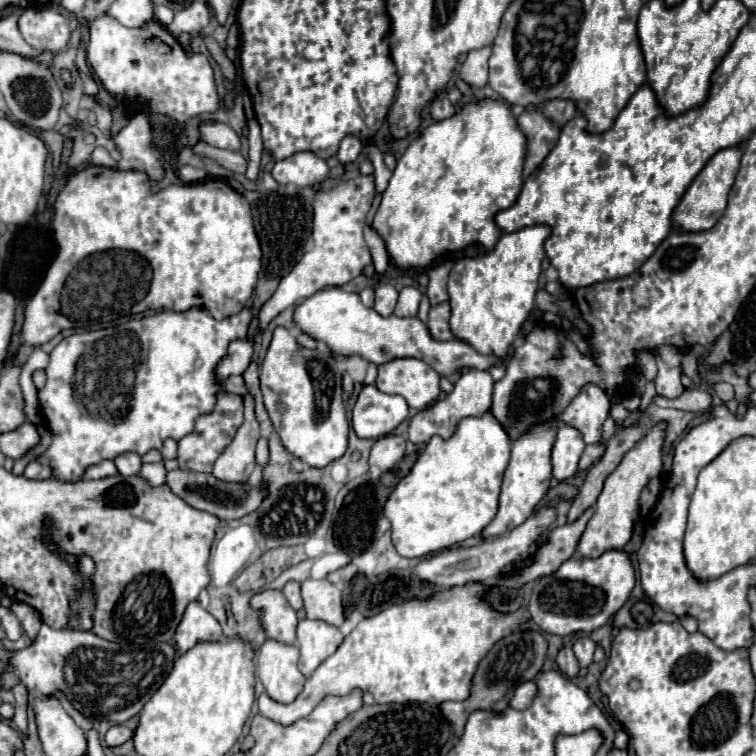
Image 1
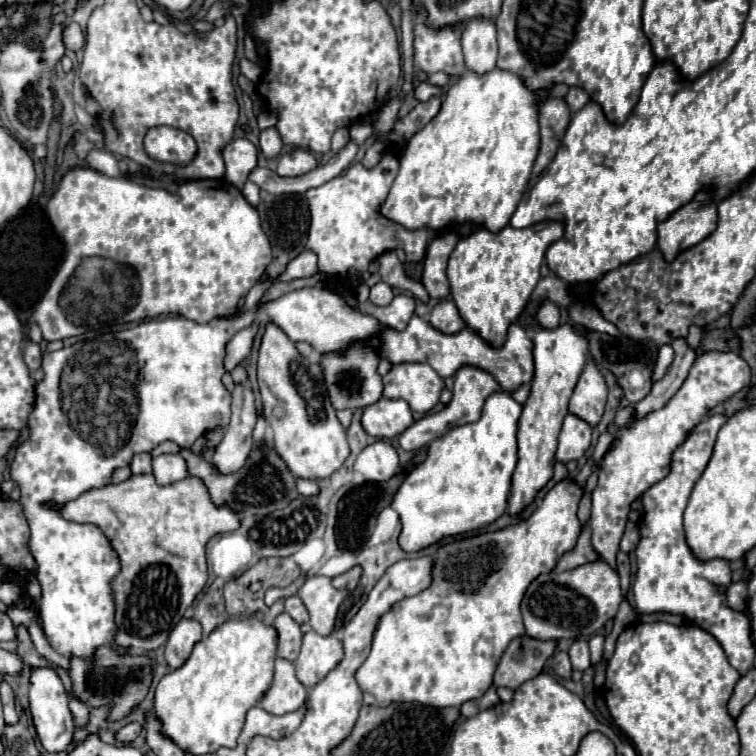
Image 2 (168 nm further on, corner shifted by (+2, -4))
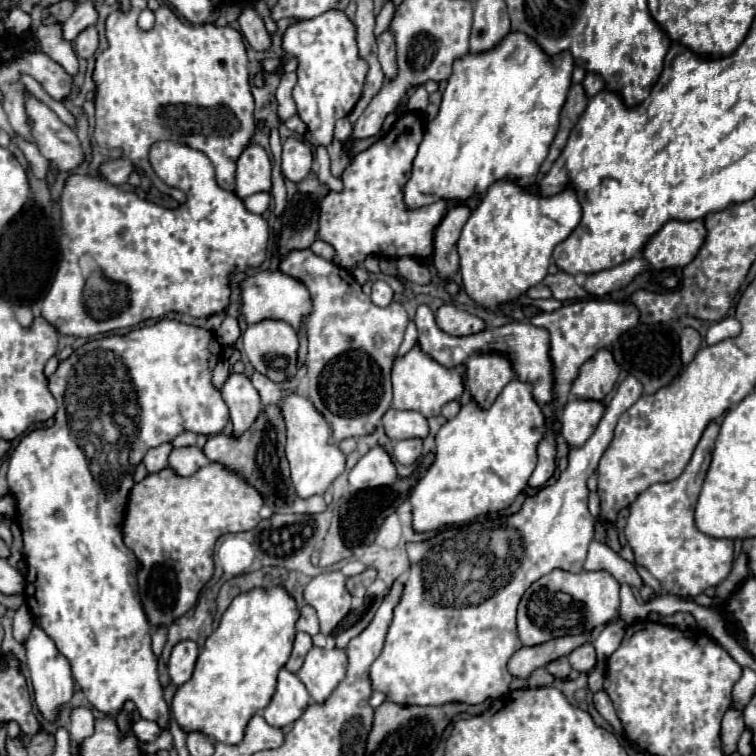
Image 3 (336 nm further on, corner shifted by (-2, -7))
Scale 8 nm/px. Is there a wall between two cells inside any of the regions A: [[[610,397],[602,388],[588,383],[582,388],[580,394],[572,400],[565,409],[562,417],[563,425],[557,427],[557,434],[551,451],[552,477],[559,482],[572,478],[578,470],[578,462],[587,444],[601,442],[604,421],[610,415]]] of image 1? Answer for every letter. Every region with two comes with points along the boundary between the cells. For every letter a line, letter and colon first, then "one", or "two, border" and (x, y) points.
A: two, border (563, 423), (571, 425), (581, 435), (586, 445)

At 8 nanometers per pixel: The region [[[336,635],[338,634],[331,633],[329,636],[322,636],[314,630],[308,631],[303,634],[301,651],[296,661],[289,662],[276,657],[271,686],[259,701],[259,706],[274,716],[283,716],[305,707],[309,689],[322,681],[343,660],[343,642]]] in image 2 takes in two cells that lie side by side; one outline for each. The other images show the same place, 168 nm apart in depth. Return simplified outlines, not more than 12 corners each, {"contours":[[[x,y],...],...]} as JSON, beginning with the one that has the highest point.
{"contours":[[[314,630],[303,634],[293,664],[312,689],[342,662],[343,642]],[[276,657],[258,704],[283,716],[305,707],[308,691],[293,662]]]}

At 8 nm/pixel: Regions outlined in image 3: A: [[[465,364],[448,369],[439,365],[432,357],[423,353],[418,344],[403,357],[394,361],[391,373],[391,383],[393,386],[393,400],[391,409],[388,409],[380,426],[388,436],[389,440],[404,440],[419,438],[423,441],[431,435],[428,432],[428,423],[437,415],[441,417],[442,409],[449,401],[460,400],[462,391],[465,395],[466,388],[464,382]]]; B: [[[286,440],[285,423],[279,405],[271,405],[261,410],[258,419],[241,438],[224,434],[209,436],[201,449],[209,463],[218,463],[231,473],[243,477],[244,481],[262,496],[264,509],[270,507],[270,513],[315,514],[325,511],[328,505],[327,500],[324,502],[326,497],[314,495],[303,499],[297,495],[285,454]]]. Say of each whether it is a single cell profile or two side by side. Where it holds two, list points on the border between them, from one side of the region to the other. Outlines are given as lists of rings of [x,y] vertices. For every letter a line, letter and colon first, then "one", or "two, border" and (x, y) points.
A: two, border (391, 408), (417, 410), (430, 419)
B: one

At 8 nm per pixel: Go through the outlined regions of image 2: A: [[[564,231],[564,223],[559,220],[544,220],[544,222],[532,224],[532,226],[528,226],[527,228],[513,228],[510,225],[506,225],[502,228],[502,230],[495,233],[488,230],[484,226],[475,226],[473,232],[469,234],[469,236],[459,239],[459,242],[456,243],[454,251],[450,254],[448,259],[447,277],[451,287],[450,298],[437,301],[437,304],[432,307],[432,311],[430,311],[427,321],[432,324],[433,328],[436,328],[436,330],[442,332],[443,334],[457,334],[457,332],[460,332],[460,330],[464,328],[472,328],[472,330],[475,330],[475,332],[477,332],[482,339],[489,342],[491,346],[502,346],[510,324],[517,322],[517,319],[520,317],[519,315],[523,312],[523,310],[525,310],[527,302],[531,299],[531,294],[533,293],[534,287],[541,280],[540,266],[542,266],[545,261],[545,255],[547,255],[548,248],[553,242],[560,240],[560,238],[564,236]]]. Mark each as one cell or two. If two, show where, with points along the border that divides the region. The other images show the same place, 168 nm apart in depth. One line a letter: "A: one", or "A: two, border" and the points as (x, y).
A: two, border (450, 297), (459, 312), (466, 327)

